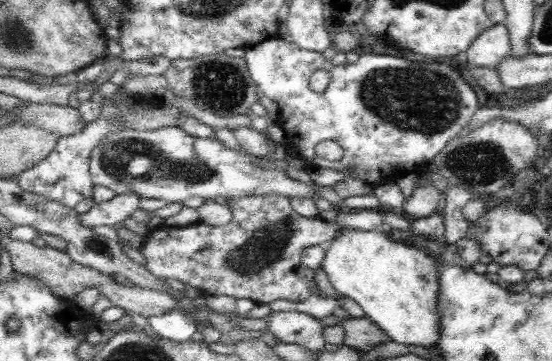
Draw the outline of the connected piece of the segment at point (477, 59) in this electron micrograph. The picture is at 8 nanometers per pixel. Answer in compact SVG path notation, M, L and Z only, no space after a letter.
M500 25L483 31L467 49L467 67L470 70L497 66L509 55L510 44L507 29Z

